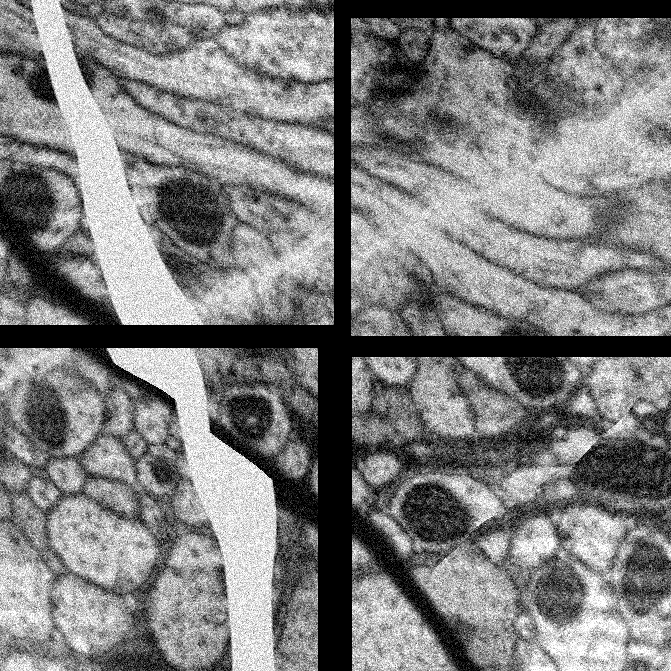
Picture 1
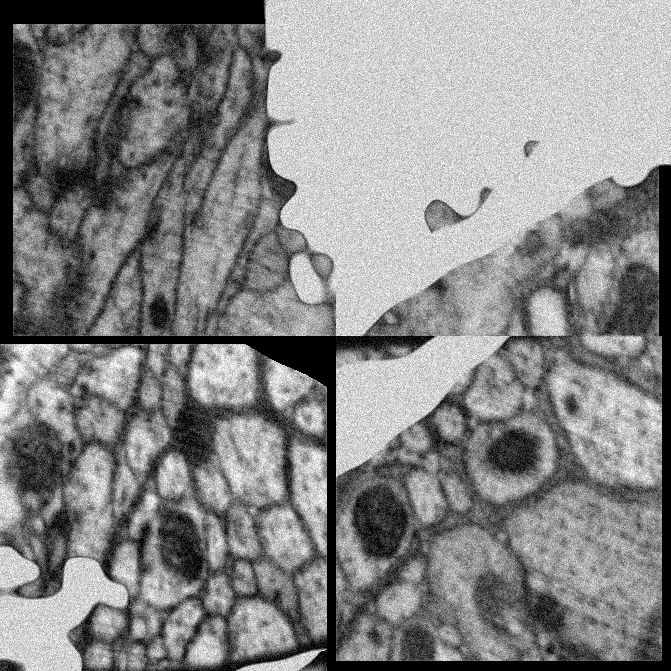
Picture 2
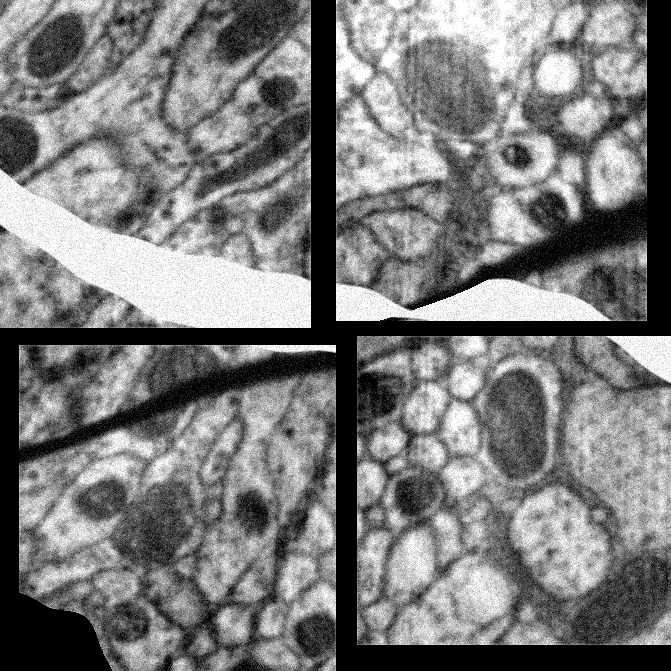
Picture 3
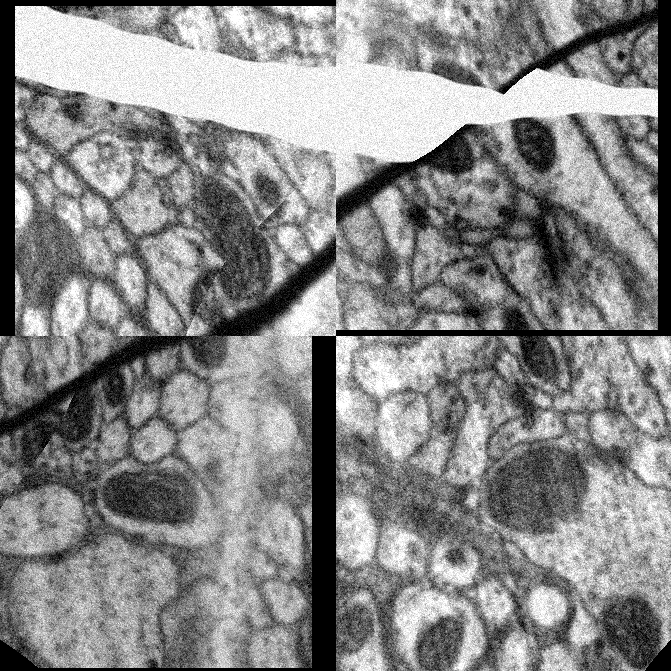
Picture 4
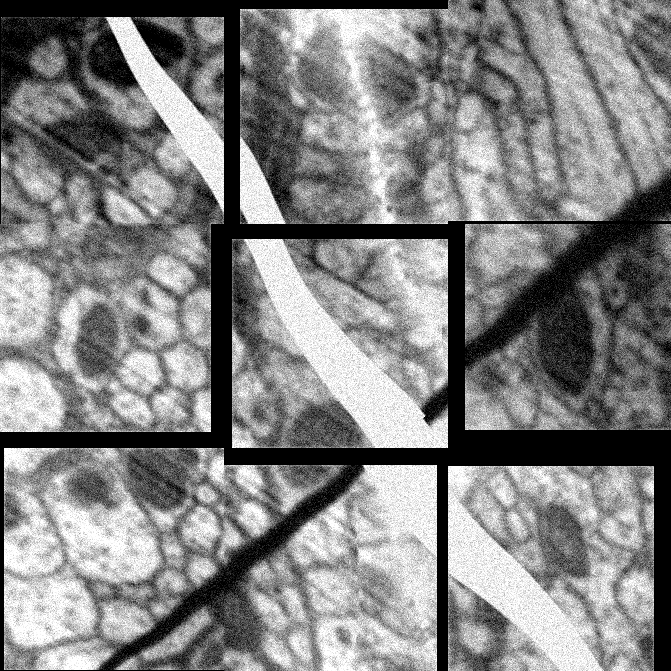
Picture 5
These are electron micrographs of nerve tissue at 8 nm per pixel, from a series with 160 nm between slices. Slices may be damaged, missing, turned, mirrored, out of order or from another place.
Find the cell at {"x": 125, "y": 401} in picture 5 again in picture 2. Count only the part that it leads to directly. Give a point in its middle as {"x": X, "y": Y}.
{"x": 526, "y": 354}

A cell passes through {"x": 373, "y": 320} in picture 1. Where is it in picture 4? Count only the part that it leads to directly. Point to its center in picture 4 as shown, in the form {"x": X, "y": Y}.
{"x": 449, "y": 347}

